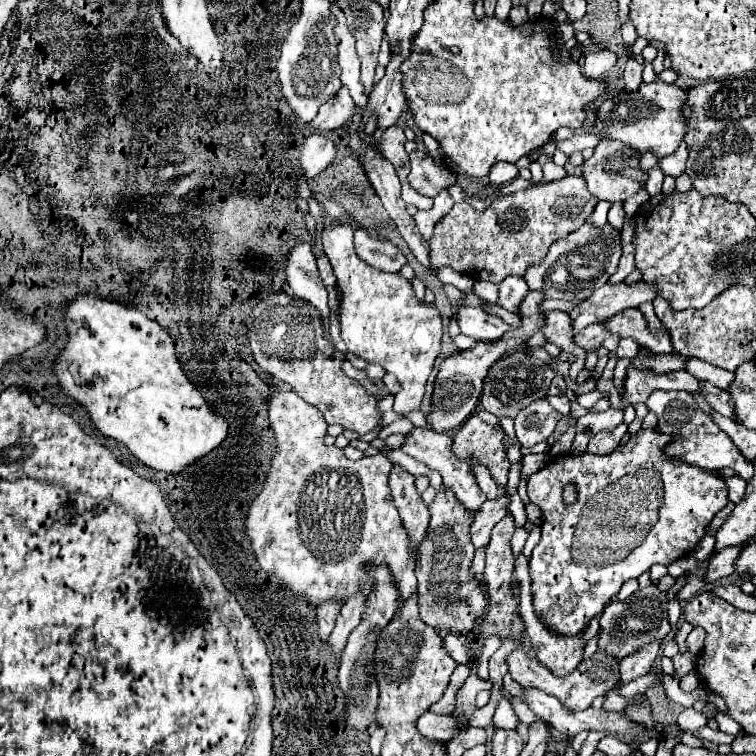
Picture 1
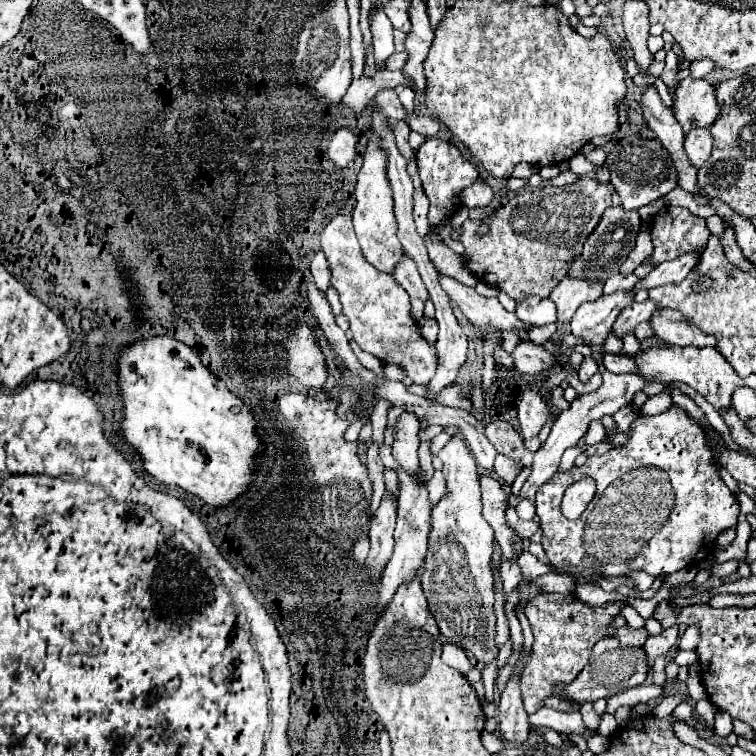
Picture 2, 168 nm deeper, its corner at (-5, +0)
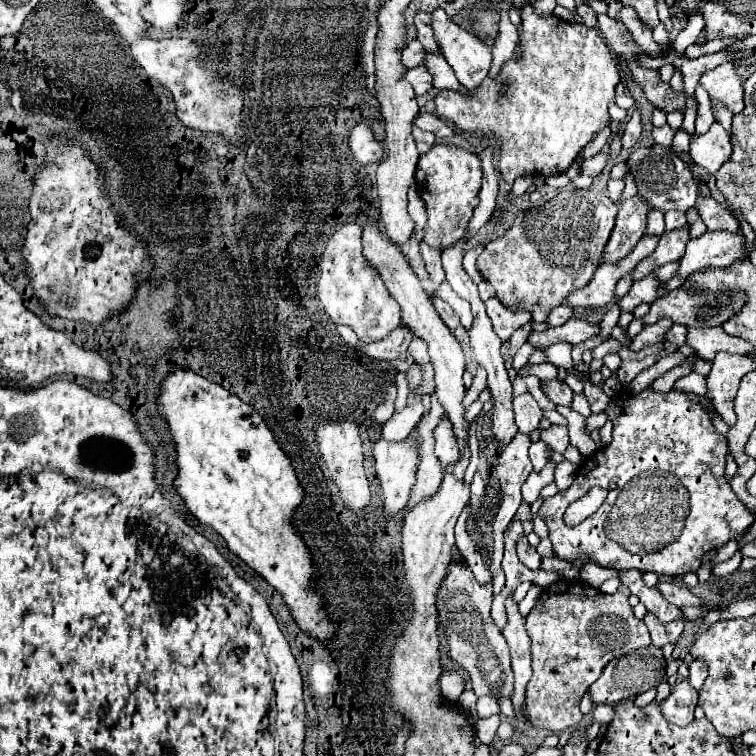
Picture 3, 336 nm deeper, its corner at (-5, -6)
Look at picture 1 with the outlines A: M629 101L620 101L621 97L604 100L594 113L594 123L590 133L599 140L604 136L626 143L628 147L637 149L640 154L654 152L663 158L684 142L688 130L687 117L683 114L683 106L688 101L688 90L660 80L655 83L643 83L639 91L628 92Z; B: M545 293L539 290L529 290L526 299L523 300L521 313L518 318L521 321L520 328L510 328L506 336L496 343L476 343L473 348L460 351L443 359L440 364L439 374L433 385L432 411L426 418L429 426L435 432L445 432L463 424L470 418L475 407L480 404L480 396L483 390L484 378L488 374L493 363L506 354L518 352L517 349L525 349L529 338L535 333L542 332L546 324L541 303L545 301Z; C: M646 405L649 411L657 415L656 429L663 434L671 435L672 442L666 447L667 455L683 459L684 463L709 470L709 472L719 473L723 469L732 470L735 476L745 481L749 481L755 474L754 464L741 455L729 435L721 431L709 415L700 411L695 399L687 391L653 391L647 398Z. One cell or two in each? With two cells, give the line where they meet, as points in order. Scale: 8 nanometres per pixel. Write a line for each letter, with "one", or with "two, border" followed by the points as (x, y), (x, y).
A: one
B: one
C: one

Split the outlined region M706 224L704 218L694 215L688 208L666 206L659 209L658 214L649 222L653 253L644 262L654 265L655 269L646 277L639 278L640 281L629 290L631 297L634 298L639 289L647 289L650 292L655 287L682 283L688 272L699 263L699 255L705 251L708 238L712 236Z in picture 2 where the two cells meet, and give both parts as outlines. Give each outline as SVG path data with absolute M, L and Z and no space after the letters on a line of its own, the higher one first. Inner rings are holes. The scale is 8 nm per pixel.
M666 206L659 209L658 214L654 215L653 220L649 222L653 253L645 259L644 263L658 266L660 263L677 259L678 256L684 253L704 252L708 244L708 238L712 236L706 224L704 218L694 215L688 208Z
M697 251L688 252L678 256L677 259L655 266L651 273L644 278L639 278L640 281L629 290L631 297L634 298L639 289L647 289L650 292L655 287L682 283L688 272L699 263L699 255Z

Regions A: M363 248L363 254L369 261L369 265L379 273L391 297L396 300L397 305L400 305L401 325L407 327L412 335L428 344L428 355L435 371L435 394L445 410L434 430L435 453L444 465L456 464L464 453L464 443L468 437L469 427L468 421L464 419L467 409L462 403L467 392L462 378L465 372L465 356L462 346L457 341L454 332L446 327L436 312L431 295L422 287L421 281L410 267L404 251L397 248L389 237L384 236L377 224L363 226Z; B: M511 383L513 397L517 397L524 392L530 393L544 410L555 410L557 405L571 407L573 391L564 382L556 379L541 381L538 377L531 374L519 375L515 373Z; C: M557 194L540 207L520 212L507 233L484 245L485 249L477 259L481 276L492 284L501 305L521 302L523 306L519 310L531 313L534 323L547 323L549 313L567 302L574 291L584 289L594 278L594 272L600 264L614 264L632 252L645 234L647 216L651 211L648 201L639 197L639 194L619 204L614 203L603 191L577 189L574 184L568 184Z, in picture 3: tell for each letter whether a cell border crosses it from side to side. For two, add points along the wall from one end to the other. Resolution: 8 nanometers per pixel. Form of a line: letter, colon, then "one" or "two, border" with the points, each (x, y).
A: two, border (445, 411), (456, 439), (459, 457)
B: two, border (542, 381), (540, 388), (543, 393), (557, 404)
C: two, border (619, 204), (614, 219), (614, 226), (600, 254), (601, 263)

